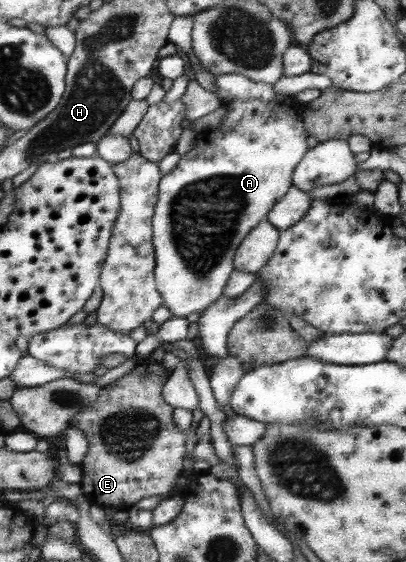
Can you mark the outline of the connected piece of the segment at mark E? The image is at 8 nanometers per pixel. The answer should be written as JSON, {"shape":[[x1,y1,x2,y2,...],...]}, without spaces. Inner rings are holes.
{"shape":[[140,359,129,374,114,382,114,386,109,384,102,388,94,405,88,406,72,417,71,427,84,434,88,445,86,455,80,462,82,478,79,486,90,505,122,511,134,506,141,498,166,493,184,472,186,435,175,425,172,419,174,408,163,398,163,386,167,384,171,374,172,370,164,368,161,361]]}

